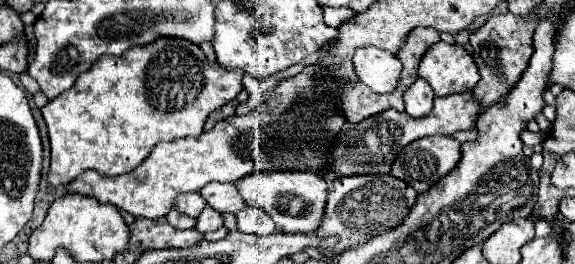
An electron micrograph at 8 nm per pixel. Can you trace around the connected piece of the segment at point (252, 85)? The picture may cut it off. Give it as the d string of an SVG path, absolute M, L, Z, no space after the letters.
M243 76L243 88L249 92L249 100L245 104L239 104L237 106L237 116L243 116L243 114L249 114L251 110L255 110L263 100L265 100L265 90L263 90L263 84L259 80L255 80L253 76Z

